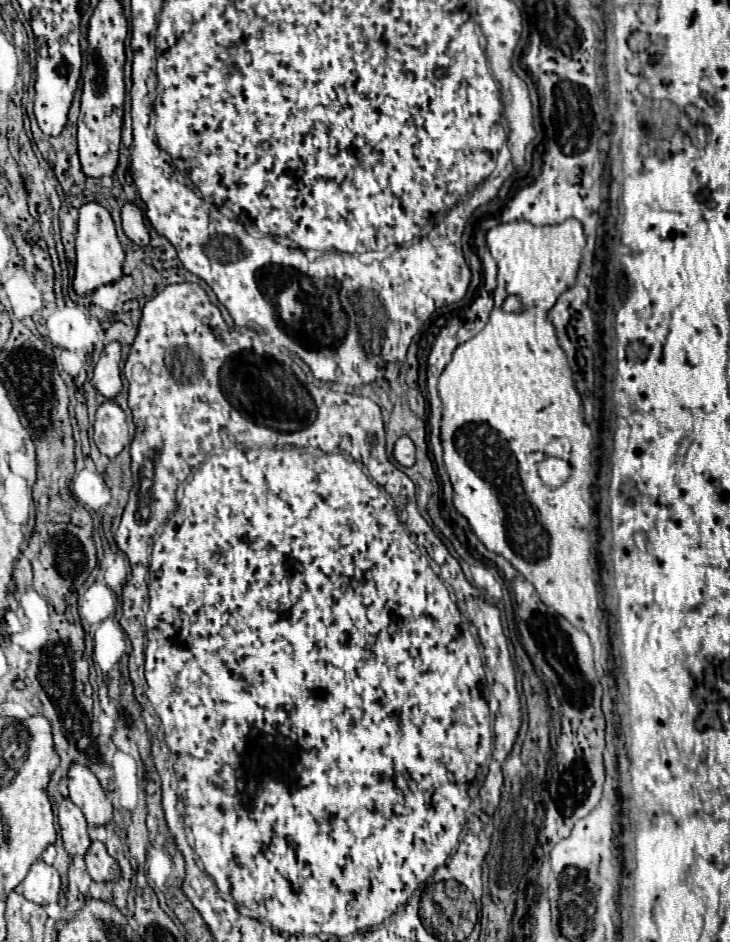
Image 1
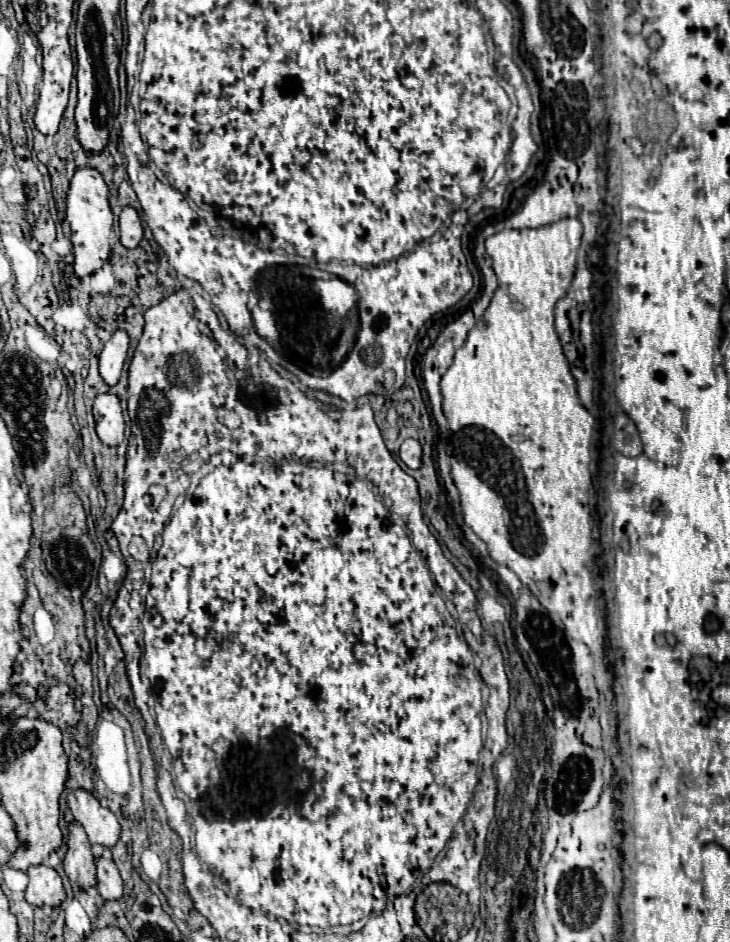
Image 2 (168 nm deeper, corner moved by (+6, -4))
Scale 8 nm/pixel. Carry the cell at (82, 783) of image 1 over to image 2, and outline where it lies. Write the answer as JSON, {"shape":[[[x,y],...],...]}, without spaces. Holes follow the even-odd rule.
{"shape":[[[71,790],[67,796],[67,804],[79,824],[83,824],[89,842],[91,844],[103,844],[103,846],[113,846],[119,838],[121,826],[115,818],[115,814],[109,808],[103,808],[99,800],[83,790]]]}

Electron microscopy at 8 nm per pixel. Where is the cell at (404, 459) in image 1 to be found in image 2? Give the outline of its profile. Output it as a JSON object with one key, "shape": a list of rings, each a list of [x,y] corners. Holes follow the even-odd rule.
{"shape":[[[405,440],[399,450],[399,458],[409,466],[409,468],[419,468],[421,466],[421,444],[417,440]]]}

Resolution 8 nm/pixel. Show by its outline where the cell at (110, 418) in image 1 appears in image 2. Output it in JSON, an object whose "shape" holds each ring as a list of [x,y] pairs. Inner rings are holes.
{"shape":[[[99,394],[93,402],[93,416],[95,416],[95,430],[99,440],[105,446],[119,446],[125,438],[125,420],[121,414],[121,406],[117,396],[113,394]]]}

